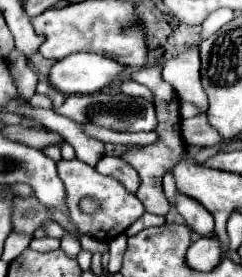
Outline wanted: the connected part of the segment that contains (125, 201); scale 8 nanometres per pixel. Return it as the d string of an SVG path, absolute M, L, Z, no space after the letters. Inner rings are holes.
M61 160L61 162L57 164L57 170L59 170L59 178L63 180L65 190L67 190L67 208L69 208L71 220L75 222L75 226L77 226L81 232L85 232L85 234L89 234L89 236L93 236L93 238L97 238L97 240L101 240L101 242L109 242L109 240L113 240L115 236L123 234L123 232L145 212L145 208L143 208L143 204L139 202L139 198L137 198L135 194L131 194L119 180L115 180L115 178L111 178L111 176L99 174L93 166L81 162L81 160ZM83 196L93 196L93 198L97 198L103 208L101 208L97 214L93 214L93 216L83 214L83 212L79 210L79 200L81 200Z

